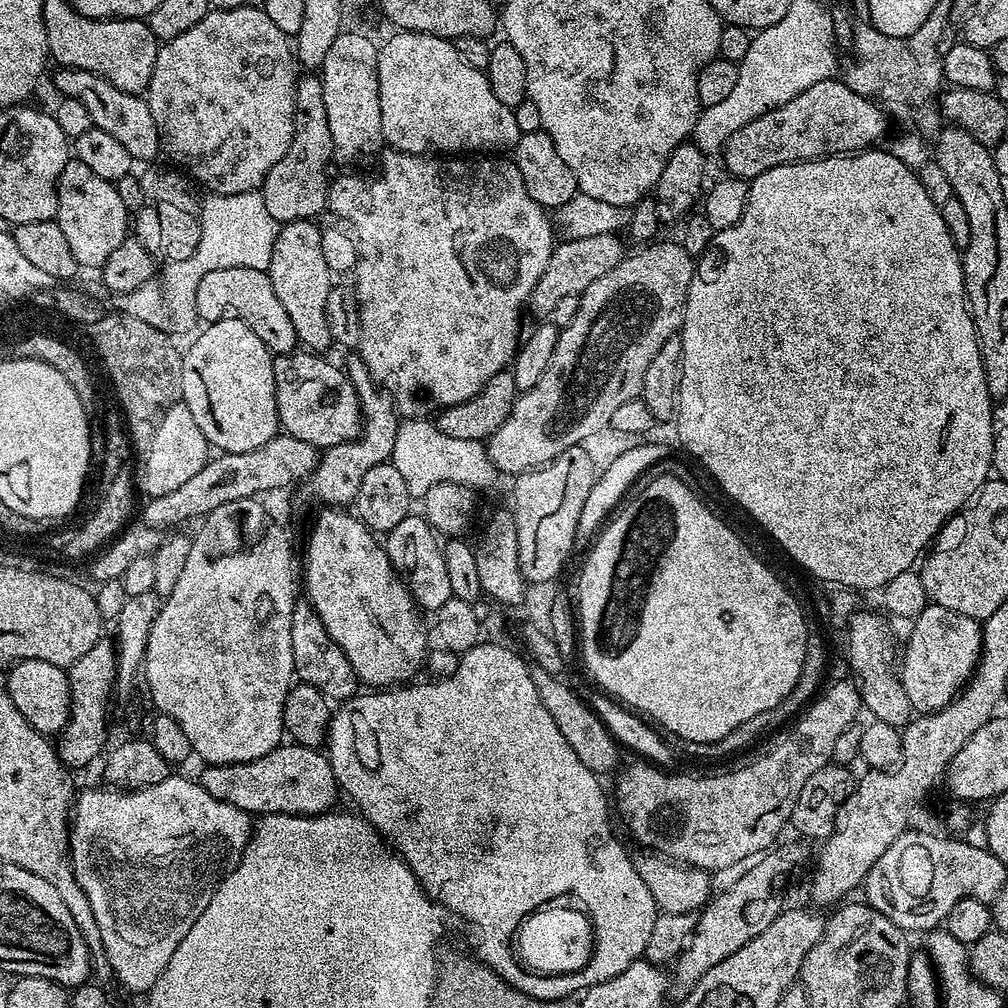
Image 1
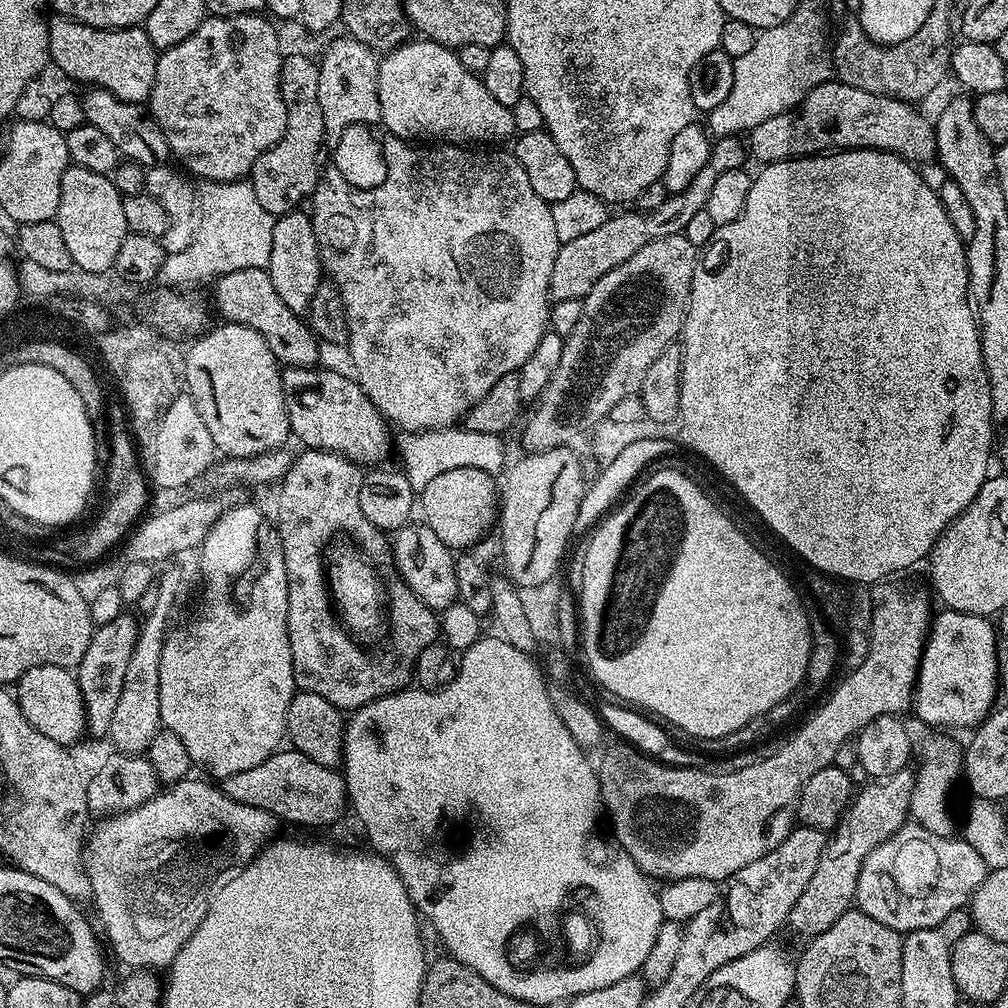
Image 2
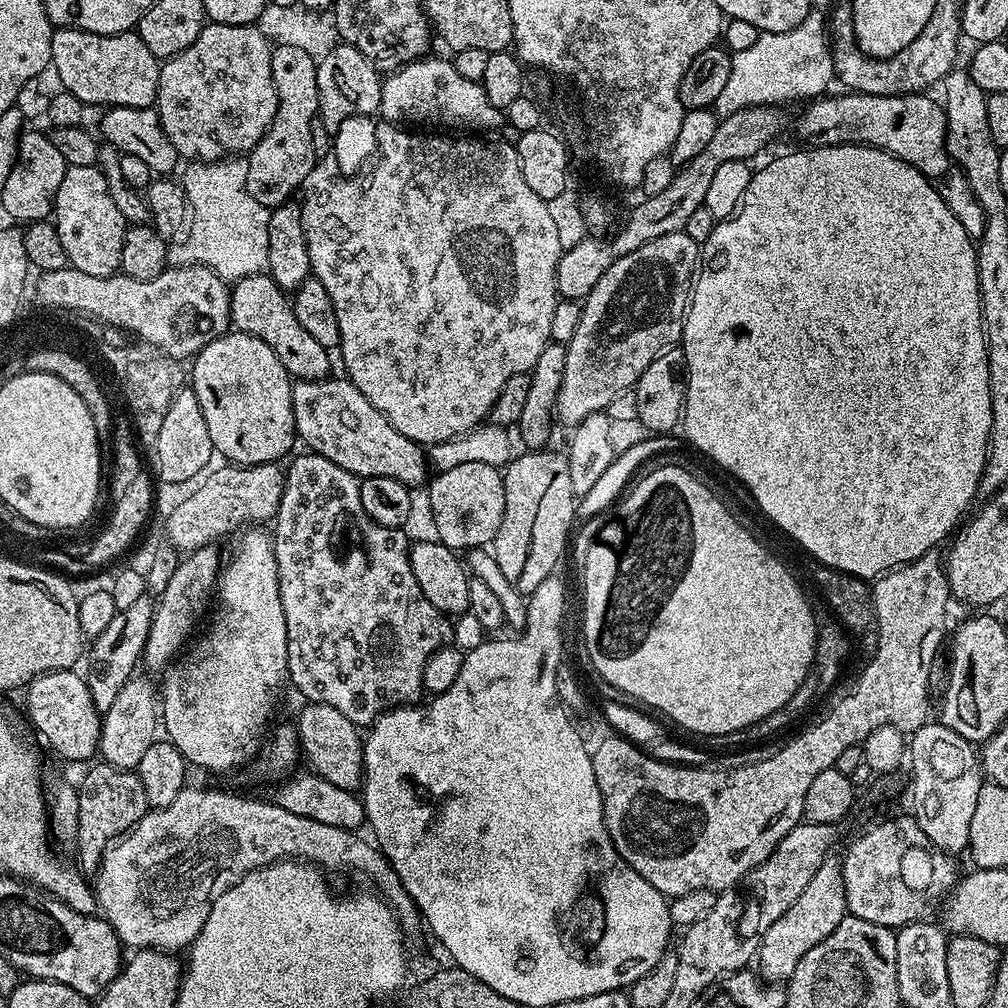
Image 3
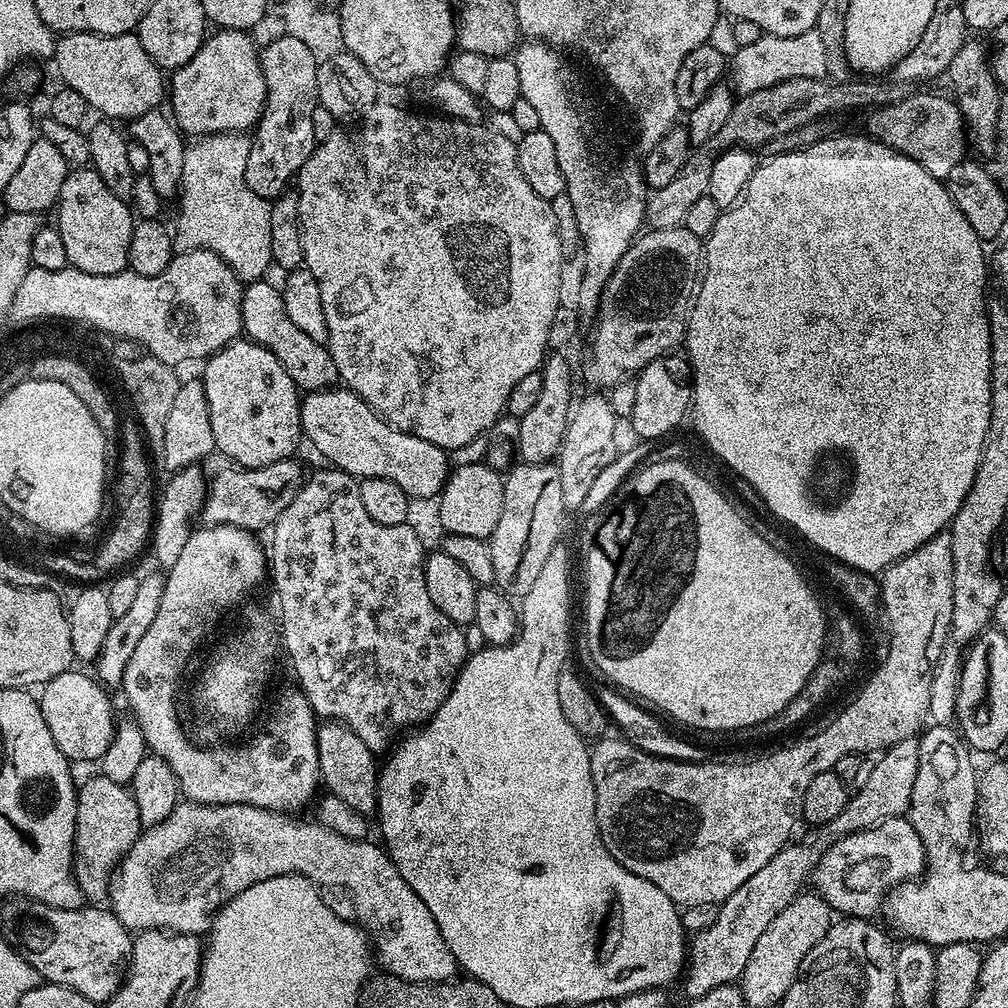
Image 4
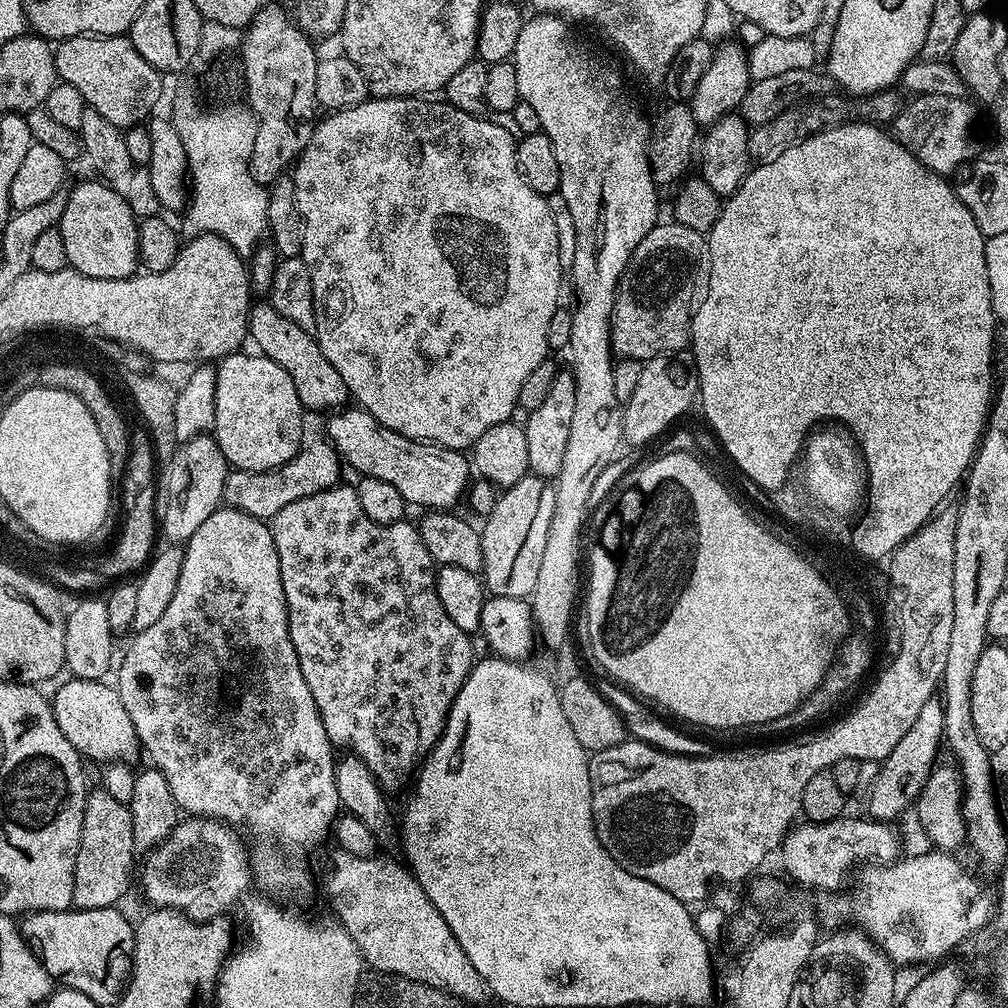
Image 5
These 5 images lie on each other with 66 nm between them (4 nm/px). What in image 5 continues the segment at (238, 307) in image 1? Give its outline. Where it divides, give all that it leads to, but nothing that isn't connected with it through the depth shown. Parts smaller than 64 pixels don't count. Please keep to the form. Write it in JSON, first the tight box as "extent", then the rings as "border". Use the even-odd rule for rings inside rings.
{"extent":[248,302,350,413],"border":[[[270,302],[256,303],[251,305],[248,313],[248,336],[260,347],[257,348],[259,355],[278,362],[286,374],[290,374],[290,382],[294,382],[294,390],[298,390],[298,398],[305,409],[312,411],[313,408],[316,412],[324,413],[343,409],[350,400],[348,387],[346,382],[342,382],[342,374],[330,366],[330,358],[322,354],[315,335],[302,330],[302,326],[294,326],[294,322],[278,314]]]}

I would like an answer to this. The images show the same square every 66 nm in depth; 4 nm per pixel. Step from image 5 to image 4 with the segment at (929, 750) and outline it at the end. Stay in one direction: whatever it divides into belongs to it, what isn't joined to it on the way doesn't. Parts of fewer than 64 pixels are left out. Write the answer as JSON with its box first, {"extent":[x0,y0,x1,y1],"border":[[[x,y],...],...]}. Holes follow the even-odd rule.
{"extent":[682,739,918,1000],"border":[[[915,739],[892,745],[869,770],[868,777],[866,772],[859,781],[860,789],[851,793],[844,812],[838,814],[834,822],[813,827],[808,830],[812,832],[806,833],[801,840],[796,838],[785,844],[770,862],[766,862],[766,866],[762,866],[762,870],[758,870],[758,874],[754,874],[754,878],[746,878],[746,882],[742,882],[742,886],[738,886],[738,890],[717,907],[714,922],[710,922],[706,930],[695,933],[686,948],[686,975],[682,985],[688,1000],[697,1000],[718,986],[739,981],[762,930],[766,930],[766,926],[770,926],[770,922],[774,922],[774,918],[796,900],[831,844],[837,844],[855,832],[877,828],[882,822],[904,816],[909,811],[918,773],[918,754]]]}

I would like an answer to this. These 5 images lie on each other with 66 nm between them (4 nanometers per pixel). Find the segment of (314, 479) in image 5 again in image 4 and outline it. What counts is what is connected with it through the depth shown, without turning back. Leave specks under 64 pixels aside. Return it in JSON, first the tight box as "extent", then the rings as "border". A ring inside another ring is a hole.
{"extent":[202,458,306,533],"border":[[[289,458],[270,462],[270,466],[261,468],[241,468],[227,466],[216,477],[211,477],[204,499],[202,519],[205,525],[229,524],[245,528],[247,532],[259,533],[260,528],[267,529],[275,524],[278,514],[294,502],[298,490],[306,479],[306,471],[299,464],[299,459]]]}

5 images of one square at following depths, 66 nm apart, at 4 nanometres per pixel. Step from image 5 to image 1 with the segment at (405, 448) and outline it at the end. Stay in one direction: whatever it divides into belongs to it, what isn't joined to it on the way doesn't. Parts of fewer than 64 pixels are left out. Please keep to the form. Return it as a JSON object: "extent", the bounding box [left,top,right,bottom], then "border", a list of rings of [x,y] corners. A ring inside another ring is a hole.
{"extent":[272,350,362,450],"border":[[[297,350],[277,355],[272,362],[281,429],[321,450],[356,439],[362,427],[358,394],[347,371],[324,359],[311,350]]]}

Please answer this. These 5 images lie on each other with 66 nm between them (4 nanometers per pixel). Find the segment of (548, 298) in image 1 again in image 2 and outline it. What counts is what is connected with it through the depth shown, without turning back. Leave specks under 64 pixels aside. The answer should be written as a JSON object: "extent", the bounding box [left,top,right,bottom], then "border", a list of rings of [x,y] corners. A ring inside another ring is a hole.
{"extent":[548,135,746,301],"border":[[[739,135],[721,136],[712,145],[710,158],[686,190],[673,192],[653,212],[641,212],[639,210],[620,210],[617,214],[609,215],[602,226],[590,230],[586,234],[574,238],[570,242],[561,244],[558,254],[554,258],[554,270],[550,270],[550,286],[548,295],[553,301],[565,300],[566,298],[578,298],[583,300],[588,291],[595,286],[598,278],[610,274],[614,266],[622,266],[626,258],[638,254],[642,246],[654,242],[658,238],[667,236],[679,236],[684,227],[694,218],[694,214],[704,211],[706,202],[710,198],[710,190],[714,182],[718,182],[718,174],[722,174],[731,168],[739,168],[746,160],[746,144]]]}

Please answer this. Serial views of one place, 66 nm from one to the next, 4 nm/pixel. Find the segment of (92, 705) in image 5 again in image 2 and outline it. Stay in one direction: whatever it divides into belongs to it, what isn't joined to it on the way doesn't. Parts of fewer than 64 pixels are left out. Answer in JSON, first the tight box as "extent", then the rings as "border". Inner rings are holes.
{"extent":[14,666,85,746],"border":[[[34,666],[34,670],[26,670],[26,674],[20,676],[14,688],[14,695],[22,714],[26,714],[26,722],[30,722],[34,730],[46,734],[46,738],[54,738],[54,742],[72,746],[80,735],[85,735],[82,694],[75,675],[69,669],[58,666]]]}

